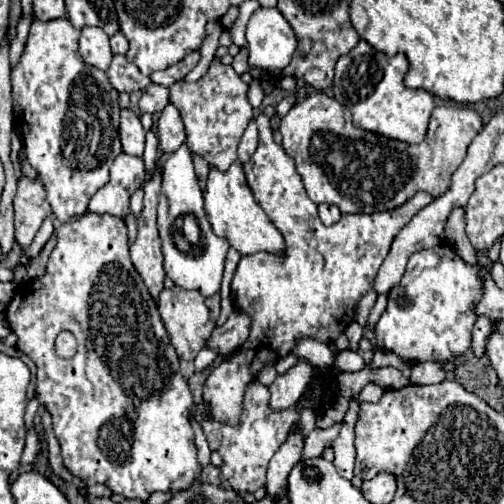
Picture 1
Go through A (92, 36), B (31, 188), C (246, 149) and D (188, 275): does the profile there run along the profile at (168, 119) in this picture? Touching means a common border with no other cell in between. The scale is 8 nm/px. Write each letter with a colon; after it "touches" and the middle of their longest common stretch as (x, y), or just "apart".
A: apart
B: apart
C: apart
D: touches (177, 148)

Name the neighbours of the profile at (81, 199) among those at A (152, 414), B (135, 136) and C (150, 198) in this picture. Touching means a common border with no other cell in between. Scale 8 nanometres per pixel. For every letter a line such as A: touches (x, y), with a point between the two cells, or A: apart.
A: touches (72, 219)
B: touches (118, 131)
C: apart

